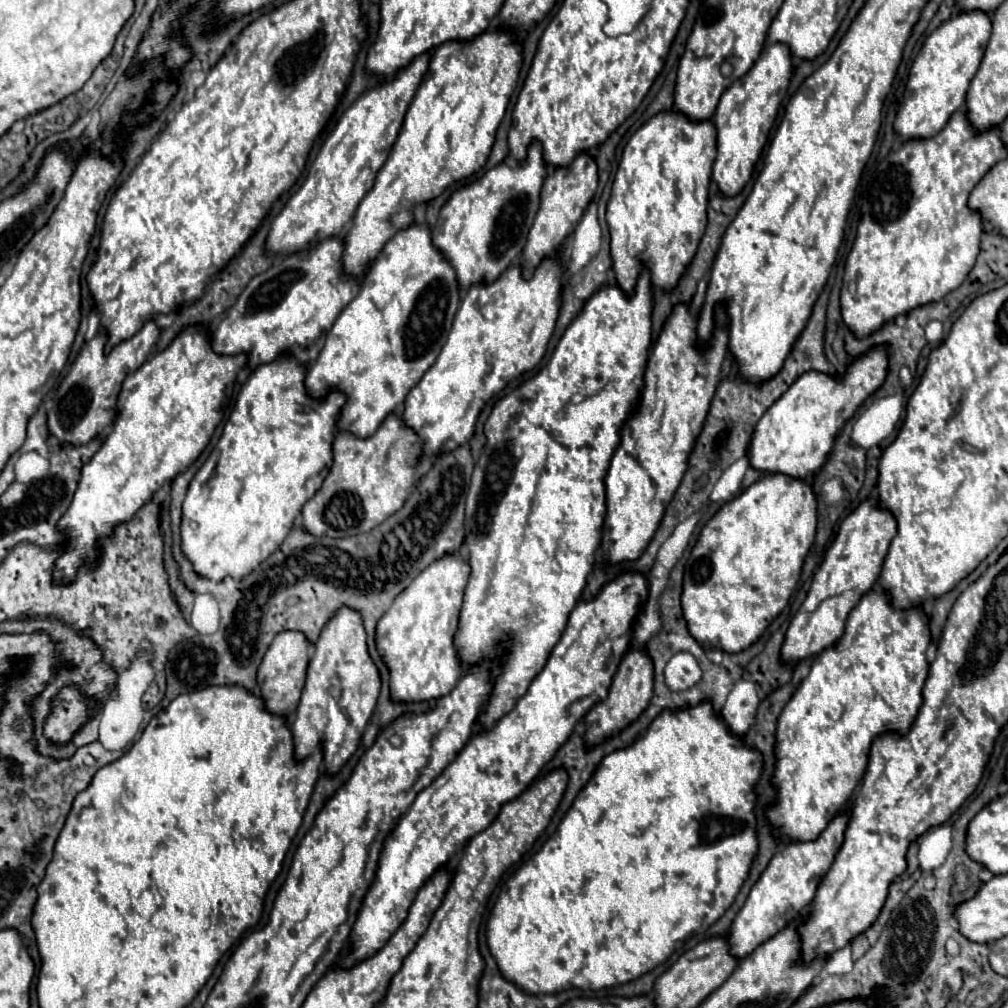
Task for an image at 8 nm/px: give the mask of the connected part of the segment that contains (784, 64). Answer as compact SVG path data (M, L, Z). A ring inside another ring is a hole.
M767 43L755 65L725 89L713 123L717 127L717 157L713 165L713 179L721 193L739 193L749 181L753 165L757 163L769 131L777 117L779 105L787 93L791 79L791 51L785 43Z

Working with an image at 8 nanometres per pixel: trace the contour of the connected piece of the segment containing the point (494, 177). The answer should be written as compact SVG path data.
M533 141L529 145L529 153L525 161L513 165L499 163L493 169L485 171L477 181L465 183L463 187L451 193L451 197L447 199L447 203L439 213L439 221L435 223L431 237L433 237L433 245L445 253L445 257L457 271L457 279L461 281L461 287L469 287L479 281L495 281L511 263L519 261L523 247L527 243L529 229L541 205L541 187L545 175L547 175L547 165L543 159L541 143Z

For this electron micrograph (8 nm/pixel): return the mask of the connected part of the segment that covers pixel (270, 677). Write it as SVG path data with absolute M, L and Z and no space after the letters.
M281 631L275 635L273 643L269 645L263 663L259 667L257 683L261 687L261 697L265 699L265 705L271 713L277 715L291 715L301 699L301 691L307 677L307 665L309 665L309 639L301 631Z

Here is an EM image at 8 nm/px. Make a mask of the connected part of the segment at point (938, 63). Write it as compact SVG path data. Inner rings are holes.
M965 11L941 23L923 43L917 59L911 65L901 109L895 119L895 131L903 137L933 137L949 117L963 107L969 83L981 65L985 45L991 37L991 15L985 11Z

